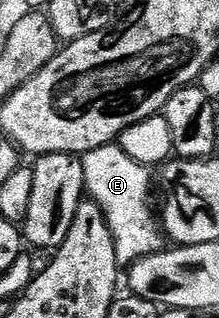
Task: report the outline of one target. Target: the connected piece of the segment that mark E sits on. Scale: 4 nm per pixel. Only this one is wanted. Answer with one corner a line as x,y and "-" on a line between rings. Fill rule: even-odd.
120,144
104,145
92,149
81,157
85,192
103,211
107,227
115,239
115,255
122,266
128,267
141,257
159,253
166,248
167,238
155,216
155,209
149,206
150,166
135,163
123,151

